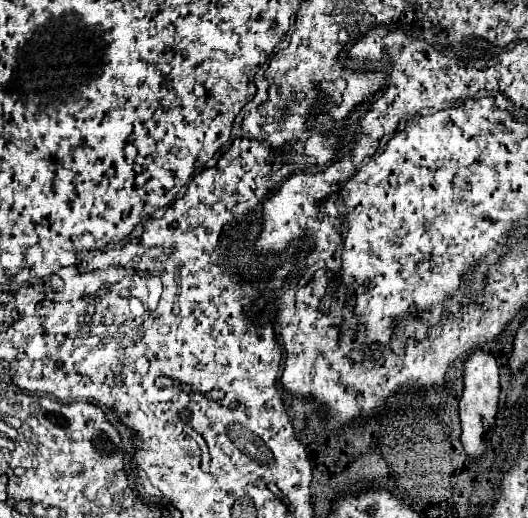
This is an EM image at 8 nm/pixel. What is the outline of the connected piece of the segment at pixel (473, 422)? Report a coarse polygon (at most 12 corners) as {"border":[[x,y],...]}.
{"border":[[478,349],[464,361],[462,445],[480,457],[500,395],[498,365]]}

